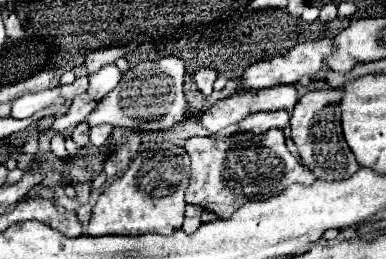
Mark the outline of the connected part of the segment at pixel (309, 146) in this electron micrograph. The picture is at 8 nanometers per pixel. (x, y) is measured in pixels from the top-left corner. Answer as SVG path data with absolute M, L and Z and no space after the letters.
M341 88L337 90L313 90L307 92L295 106L291 114L291 140L295 142L301 160L319 180L345 180L351 178L359 164L347 146L341 132Z

